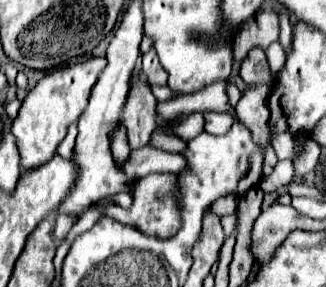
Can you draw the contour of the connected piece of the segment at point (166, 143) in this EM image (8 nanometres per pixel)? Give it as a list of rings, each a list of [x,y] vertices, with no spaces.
[[[158,126],[156,130],[154,130],[154,134],[152,134],[152,140],[150,140],[150,144],[158,146],[160,150],[168,150],[168,152],[178,152],[178,154],[182,154],[182,152],[186,150],[186,142],[184,142],[182,138],[166,136],[164,132],[160,134],[160,126]]]

